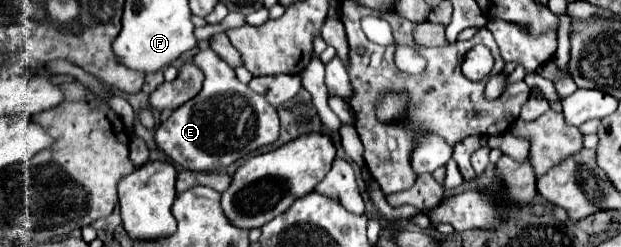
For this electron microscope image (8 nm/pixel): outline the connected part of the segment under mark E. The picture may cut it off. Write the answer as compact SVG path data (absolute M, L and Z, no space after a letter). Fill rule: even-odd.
M201 49L193 65L205 75L203 89L191 101L171 113L155 131L157 147L177 165L189 171L225 169L237 159L279 139L279 115L269 103L235 77L235 71L211 49Z

